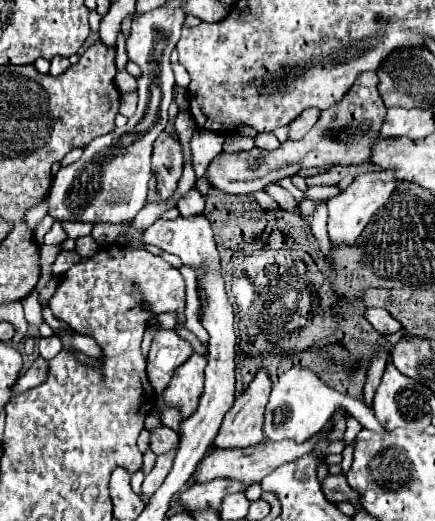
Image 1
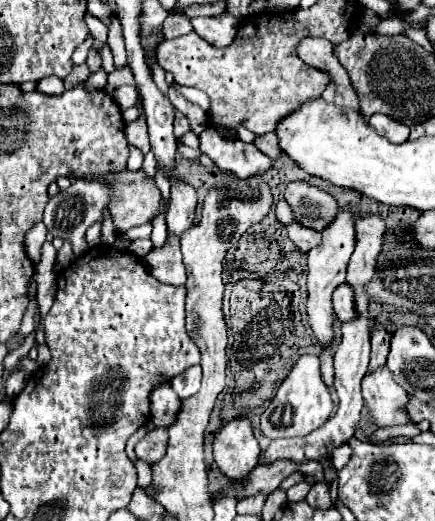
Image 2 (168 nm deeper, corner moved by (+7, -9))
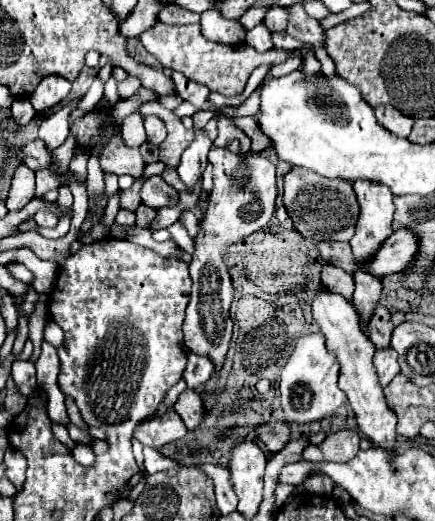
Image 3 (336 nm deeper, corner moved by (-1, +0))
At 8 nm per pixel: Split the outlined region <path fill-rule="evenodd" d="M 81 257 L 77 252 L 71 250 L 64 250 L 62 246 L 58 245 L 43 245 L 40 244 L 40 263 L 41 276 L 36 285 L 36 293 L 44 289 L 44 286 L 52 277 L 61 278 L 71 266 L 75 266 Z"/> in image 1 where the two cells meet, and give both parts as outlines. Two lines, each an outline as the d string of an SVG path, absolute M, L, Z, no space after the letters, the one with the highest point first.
M40 244L40 263L41 263L41 276L36 285L36 293L39 293L44 289L44 286L49 282L49 279L52 278L50 276L51 266L55 259L57 259L57 255L63 251L63 247L58 245L43 245Z
M64 250L57 255L57 259L51 266L50 276L61 278L71 266L75 266L81 257L77 252L71 250Z

